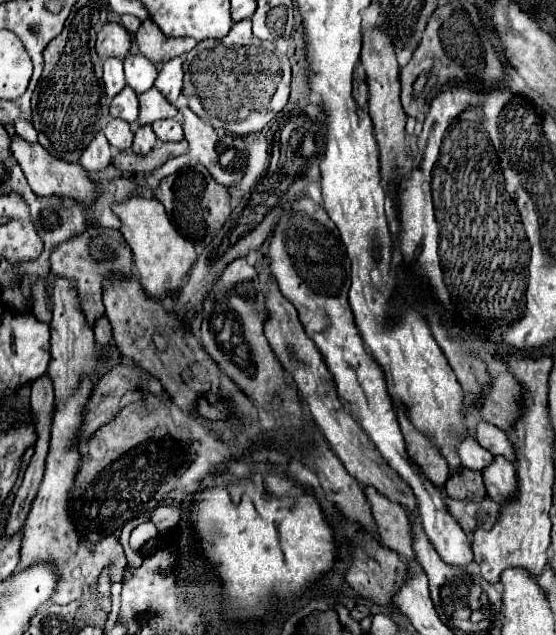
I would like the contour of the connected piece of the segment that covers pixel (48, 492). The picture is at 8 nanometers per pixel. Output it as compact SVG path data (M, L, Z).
M55 279L53 283L53 321L51 321L51 363L49 363L49 377L55 385L55 401L57 411L53 415L51 425L51 449L47 455L45 477L39 487L39 493L31 505L29 517L23 525L23 539L21 539L21 559L17 571L29 569L37 563L51 563L57 571L57 587L53 591L51 603L67 605L81 597L85 585L97 585L101 571L109 565L111 583L123 579L123 571L127 567L127 559L123 553L121 543L117 537L109 535L101 543L91 545L79 539L69 511L67 499L73 487L73 479L77 475L77 465L81 463L81 455L71 447L73 435L83 421L83 405L89 399L89 391L93 389L95 379L95 365L97 365L97 351L95 351L95 337L93 329L89 327L83 311L79 309L77 289L69 279Z

